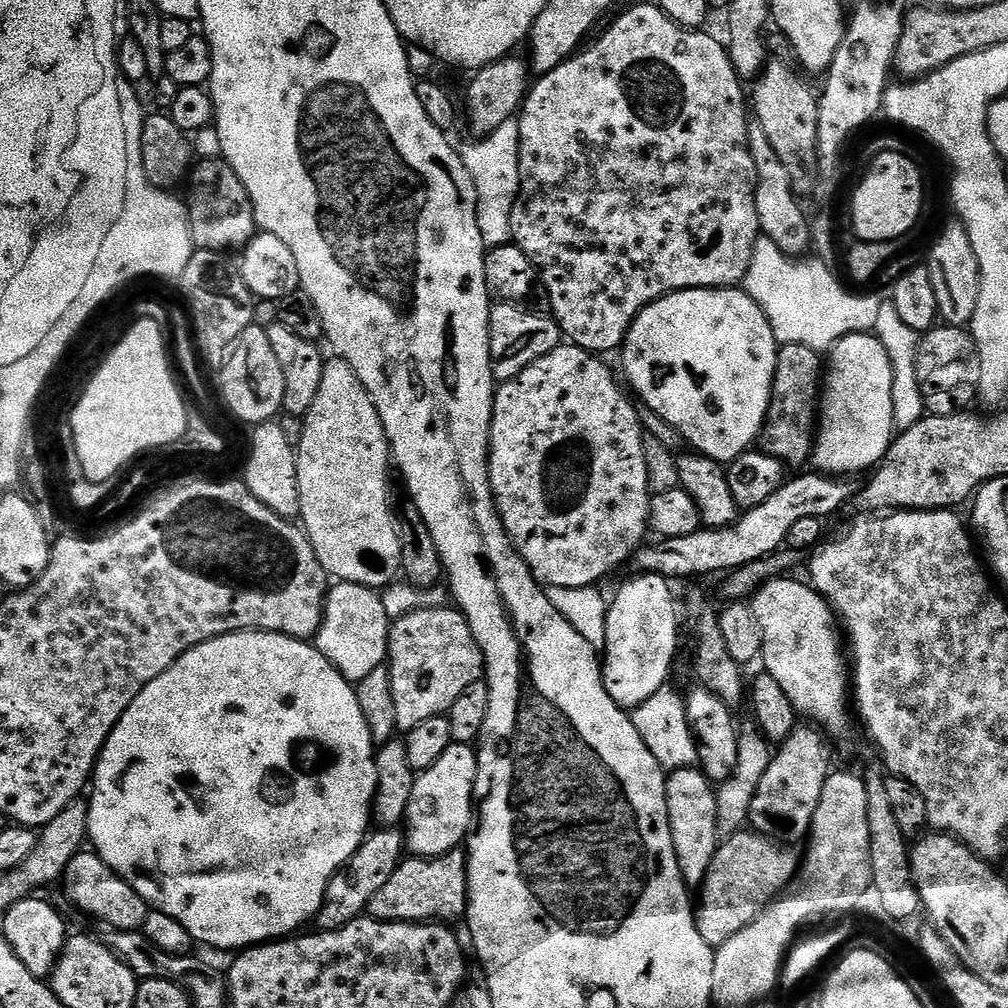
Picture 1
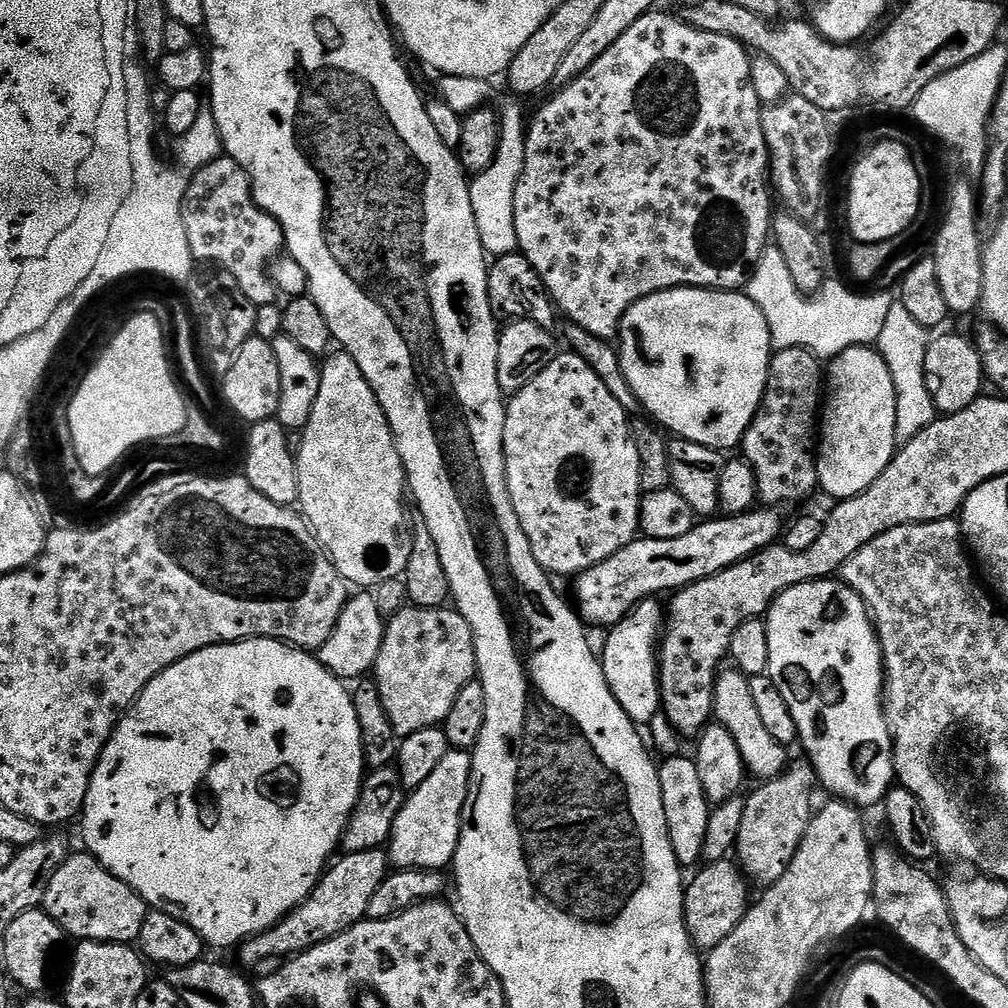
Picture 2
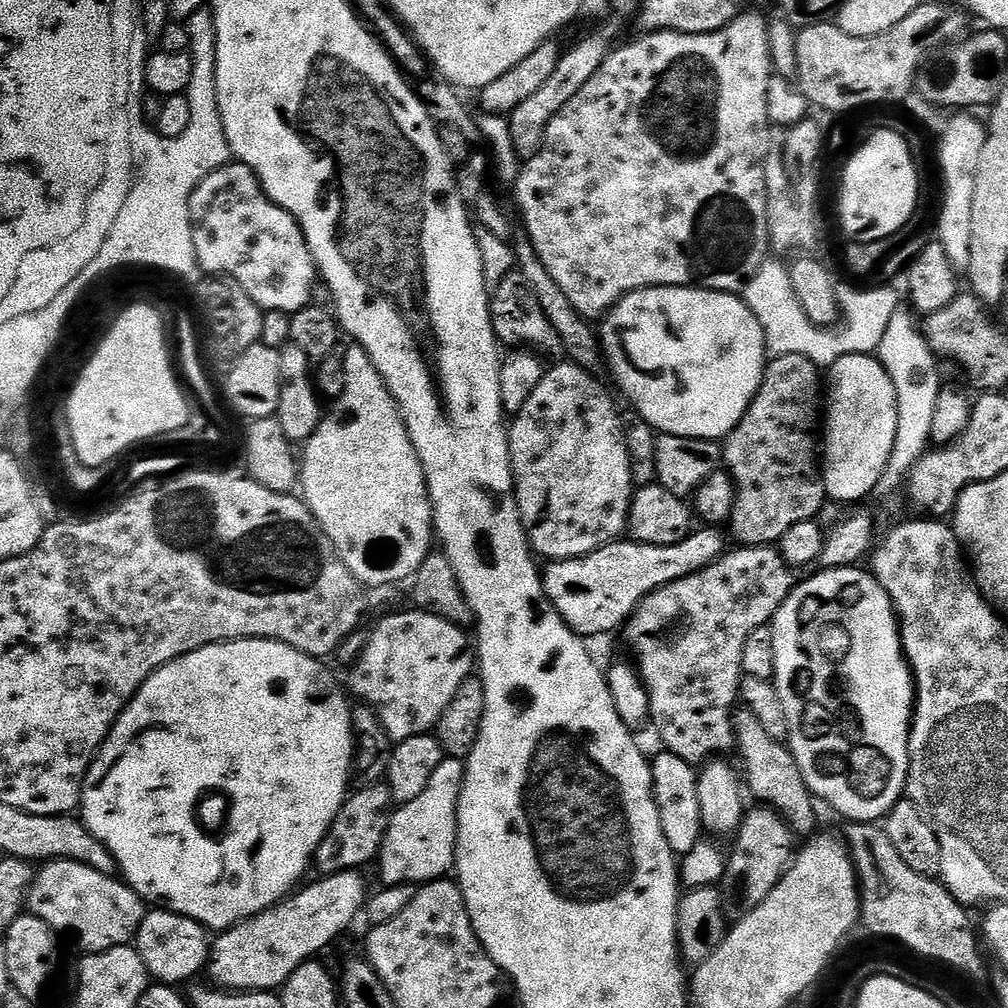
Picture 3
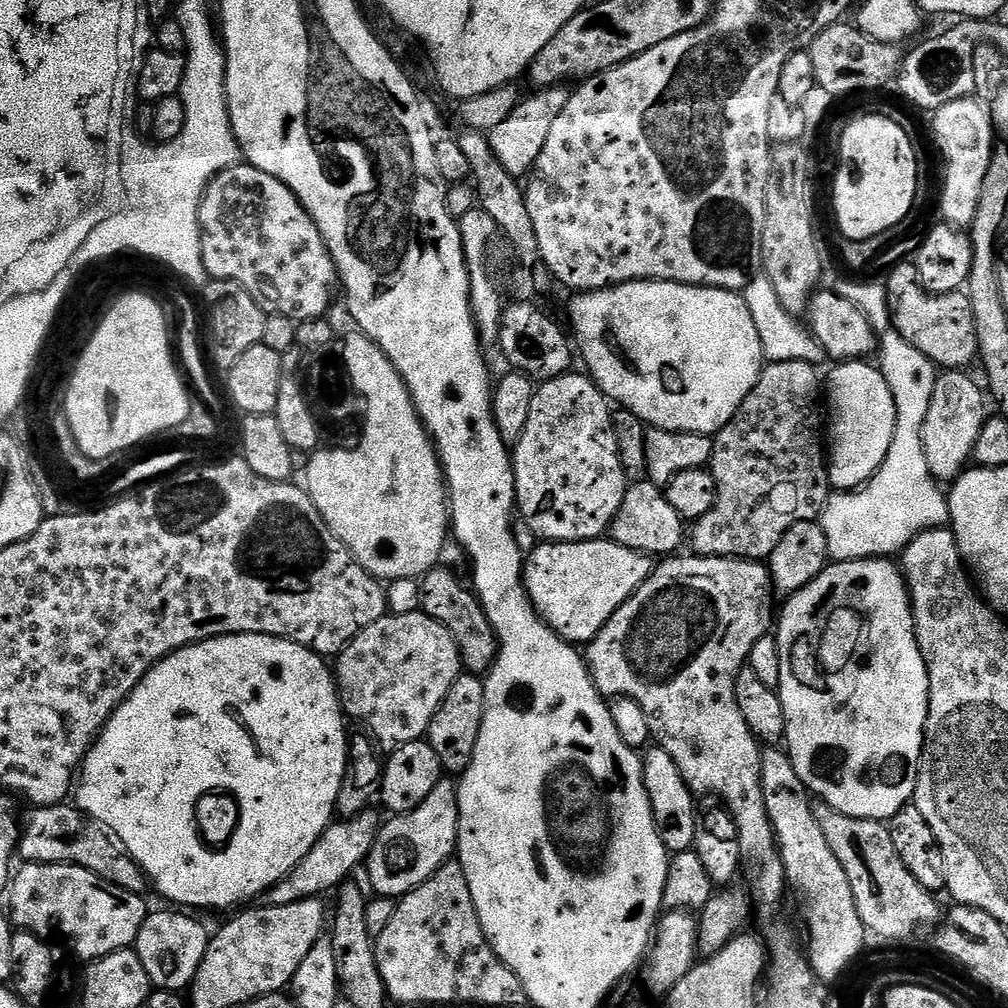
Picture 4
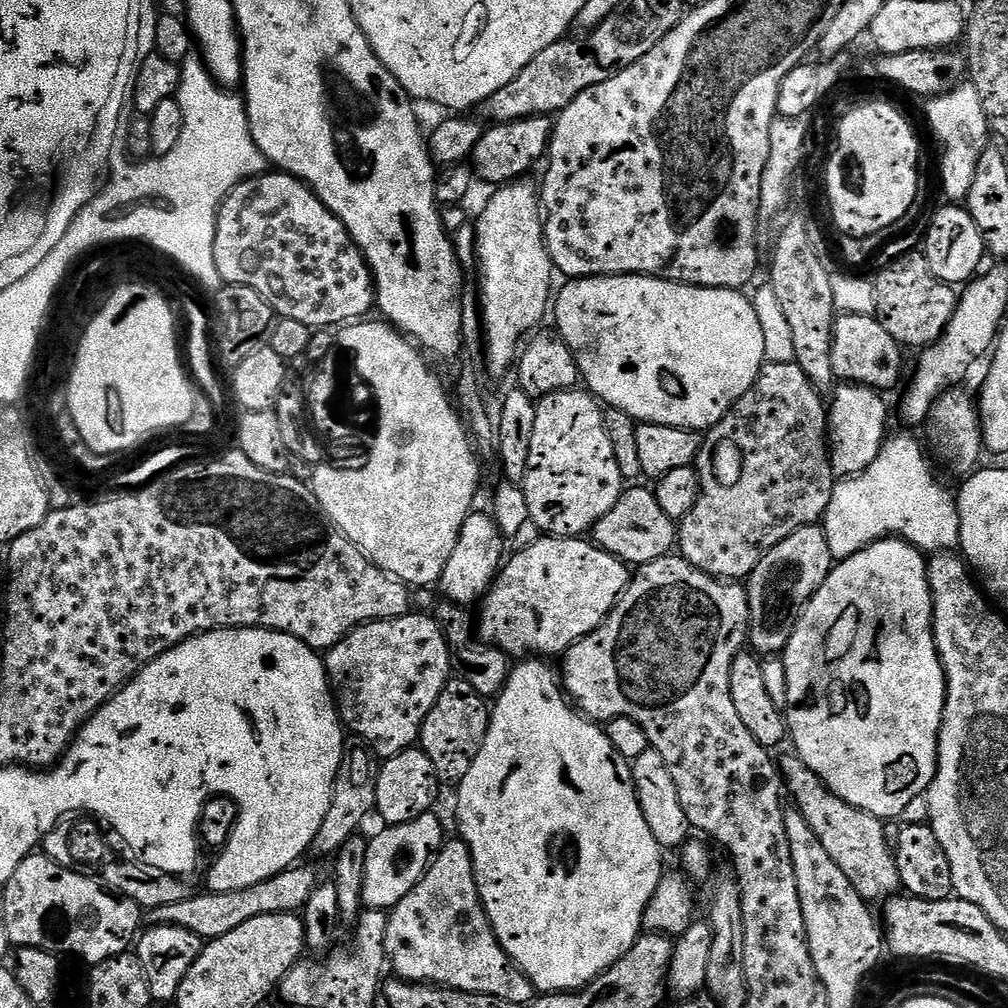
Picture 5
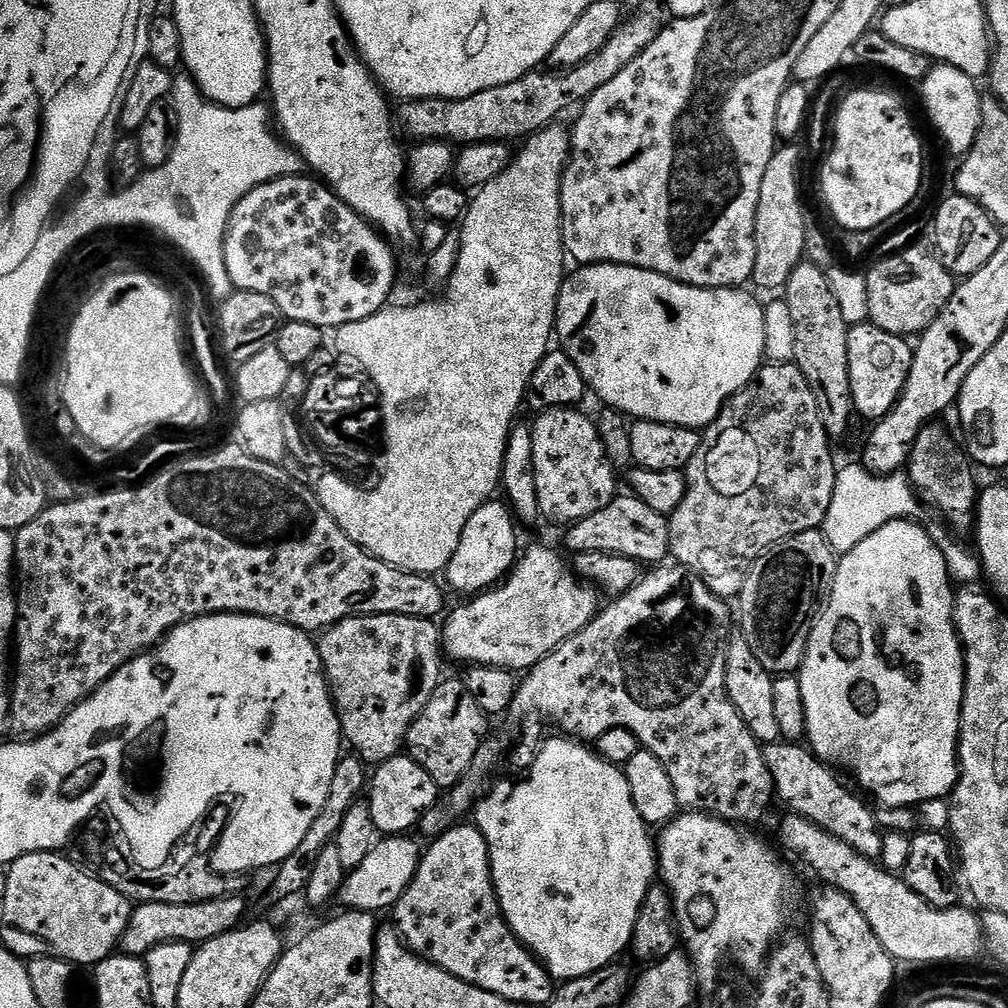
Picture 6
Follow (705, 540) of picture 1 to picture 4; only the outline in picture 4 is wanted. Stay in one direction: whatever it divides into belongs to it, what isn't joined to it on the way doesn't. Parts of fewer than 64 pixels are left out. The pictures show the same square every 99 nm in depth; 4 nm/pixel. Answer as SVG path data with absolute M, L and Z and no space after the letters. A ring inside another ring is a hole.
M610 538L583 540L569 544L540 542L524 561L524 588L536 607L536 613L562 639L573 646L587 646L610 622L614 610L626 602L646 582L654 560Z

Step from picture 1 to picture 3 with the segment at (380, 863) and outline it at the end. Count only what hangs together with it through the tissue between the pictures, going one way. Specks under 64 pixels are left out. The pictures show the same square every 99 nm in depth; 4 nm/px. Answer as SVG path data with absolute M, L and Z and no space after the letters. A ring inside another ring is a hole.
M355 871L320 876L309 888L301 887L276 907L219 933L210 944L207 979L217 988L234 992L270 992L283 988L303 963L319 957L319 952L334 943L336 935L346 931L359 912L361 915L366 891L360 875Z

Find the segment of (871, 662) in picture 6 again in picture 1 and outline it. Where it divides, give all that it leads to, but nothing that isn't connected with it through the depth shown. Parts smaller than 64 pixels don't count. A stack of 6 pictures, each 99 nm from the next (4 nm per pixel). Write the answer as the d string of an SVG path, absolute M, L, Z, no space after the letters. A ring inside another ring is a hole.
M788 578L767 580L761 588L756 589L750 600L762 637L763 667L778 681L778 686L786 690L786 695L801 717L809 716L812 719L809 721L825 733L844 732L848 728L847 708L850 708L850 668L846 663L837 617L815 588L807 583L804 585L796 580L784 579Z

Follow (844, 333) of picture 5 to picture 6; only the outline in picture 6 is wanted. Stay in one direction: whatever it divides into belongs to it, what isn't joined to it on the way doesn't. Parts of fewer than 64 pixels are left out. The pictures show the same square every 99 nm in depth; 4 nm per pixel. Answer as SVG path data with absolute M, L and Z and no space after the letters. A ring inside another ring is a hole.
M865 322L849 327L848 349L850 394L855 415L865 416L868 422L878 421L890 414L906 386L912 366L913 345L905 337L895 336L871 322Z

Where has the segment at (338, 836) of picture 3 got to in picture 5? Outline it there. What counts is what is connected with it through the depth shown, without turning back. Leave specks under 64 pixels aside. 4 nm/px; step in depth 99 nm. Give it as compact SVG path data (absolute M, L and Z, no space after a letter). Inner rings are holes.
M293 866L285 872L274 874L274 878L266 878L266 882L258 882L255 886L246 886L246 890L230 890L229 892L213 892L193 894L182 902L174 902L174 906L158 906L151 909L152 924L177 924L184 930L198 934L207 942L214 938L222 938L222 934L230 934L237 926L243 926L254 918L262 918L262 914L299 913L307 905L307 900L318 885L318 877L312 868Z

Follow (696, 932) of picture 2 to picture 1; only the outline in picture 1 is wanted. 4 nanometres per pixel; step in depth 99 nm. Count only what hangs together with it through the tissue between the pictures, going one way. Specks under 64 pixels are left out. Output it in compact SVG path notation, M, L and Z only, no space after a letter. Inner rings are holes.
M751 830L735 832L717 847L710 870L698 886L700 901L694 904L696 929L711 948L730 942L738 930L750 926L795 881L802 860L788 848L791 847Z

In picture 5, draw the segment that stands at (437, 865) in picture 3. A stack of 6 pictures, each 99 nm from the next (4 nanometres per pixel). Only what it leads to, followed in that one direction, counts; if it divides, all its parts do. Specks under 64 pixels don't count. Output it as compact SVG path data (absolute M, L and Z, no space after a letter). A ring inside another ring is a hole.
M435 811L427 812L419 816L417 820L411 820L405 824L394 824L381 827L381 832L376 837L368 840L368 849L366 850L366 882L364 883L364 902L372 910L391 910L395 908L420 879L424 877L424 871L432 863L433 856L436 855L439 848L446 842L444 836L444 824L436 817Z

